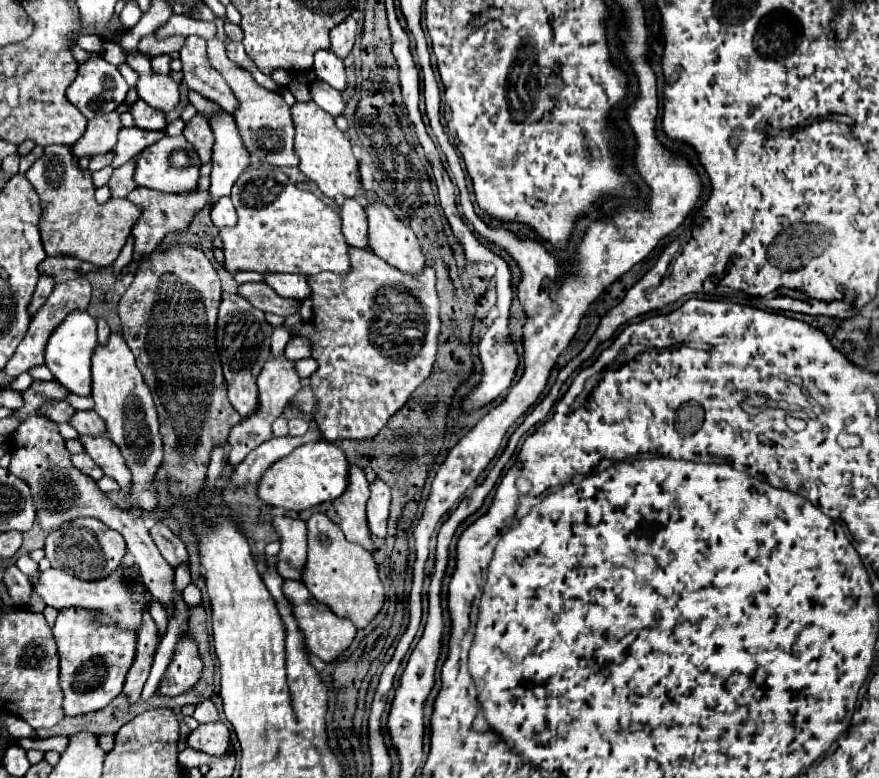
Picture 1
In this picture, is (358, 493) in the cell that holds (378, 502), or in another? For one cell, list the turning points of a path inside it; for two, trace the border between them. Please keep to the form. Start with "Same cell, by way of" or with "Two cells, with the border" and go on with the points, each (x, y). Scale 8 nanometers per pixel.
Two cells, with the border (370, 483), (370, 496), (369, 499), (366, 501), (366, 519), (370, 530), (370, 535)

